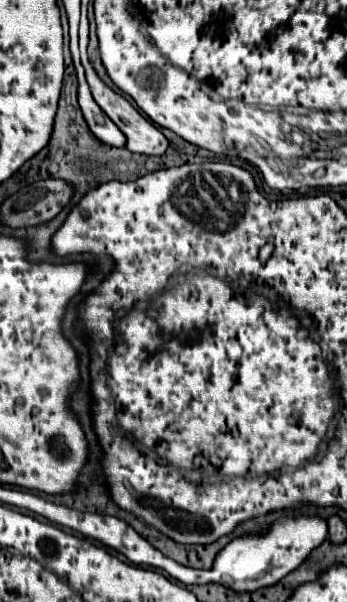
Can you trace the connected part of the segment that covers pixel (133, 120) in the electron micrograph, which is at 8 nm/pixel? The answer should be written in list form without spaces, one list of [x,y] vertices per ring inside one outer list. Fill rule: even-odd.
[[[81,21],[81,29],[79,29],[79,49],[81,49],[81,63],[83,63],[85,73],[87,73],[87,83],[89,83],[89,87],[91,87],[91,93],[93,93],[97,105],[109,115],[109,119],[111,119],[123,133],[127,133],[127,135],[125,135],[125,137],[127,137],[127,145],[125,145],[125,147],[127,147],[129,151],[133,151],[133,153],[163,155],[163,153],[167,151],[167,147],[169,147],[167,137],[165,137],[147,117],[143,117],[121,93],[113,91],[111,87],[107,87],[107,85],[99,79],[97,71],[93,69],[93,65],[89,63],[89,57],[87,57],[87,43],[89,43],[89,21]]]

